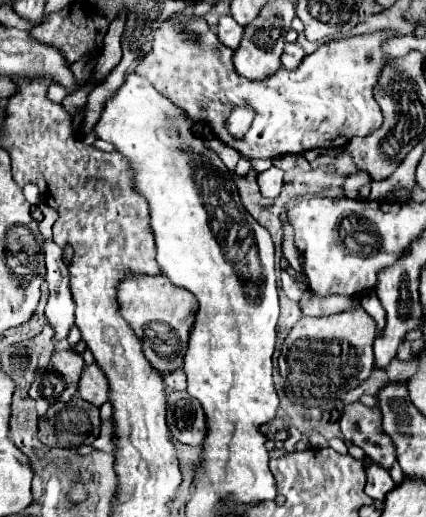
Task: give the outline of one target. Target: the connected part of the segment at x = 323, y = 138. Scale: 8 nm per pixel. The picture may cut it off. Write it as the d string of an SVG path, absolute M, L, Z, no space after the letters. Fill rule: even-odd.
M170 17L160 23L154 33L152 51L138 59L136 73L146 77L160 93L182 107L194 121L204 121L212 131L230 147L238 149L244 159L272 159L288 153L304 153L310 149L344 149L352 137L366 137L382 125L382 111L374 99L374 87L378 85L382 67L388 63L384 43L400 37L396 31L374 31L368 35L356 35L346 39L334 39L320 45L312 55L306 55L294 71L280 69L264 81L250 81L234 71L232 51L220 43L218 35L210 29L204 17ZM234 107L254 109L254 121L242 139L228 133L226 119Z

